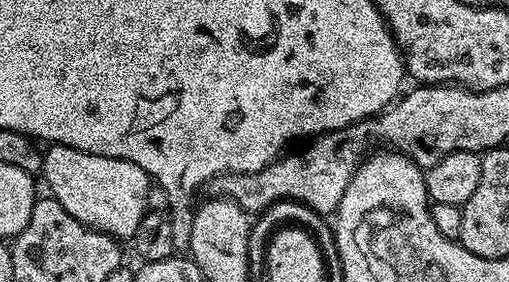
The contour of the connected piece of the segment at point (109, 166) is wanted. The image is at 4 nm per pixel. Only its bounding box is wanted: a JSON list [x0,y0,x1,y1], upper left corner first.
[42,144,150,238]

